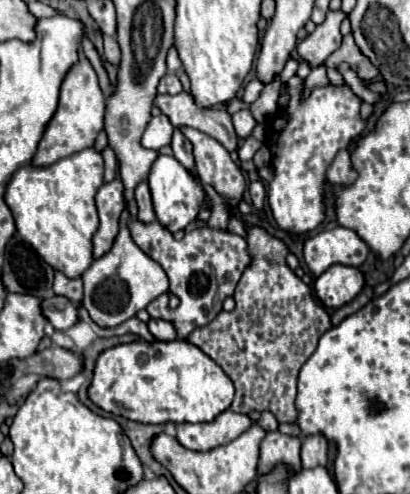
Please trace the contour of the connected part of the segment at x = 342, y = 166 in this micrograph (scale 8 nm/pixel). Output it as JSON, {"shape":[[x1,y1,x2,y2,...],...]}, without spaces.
{"shape":[[339,151,335,161,331,163,331,167,327,169,327,181,331,185,337,183,341,187,349,187,355,183,355,179,357,179,357,171,353,171,349,151]]}

